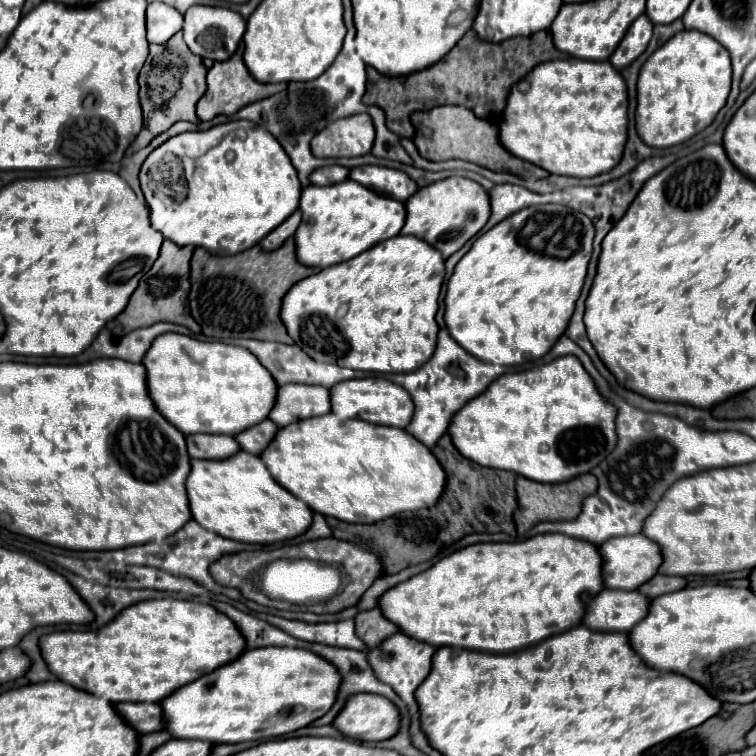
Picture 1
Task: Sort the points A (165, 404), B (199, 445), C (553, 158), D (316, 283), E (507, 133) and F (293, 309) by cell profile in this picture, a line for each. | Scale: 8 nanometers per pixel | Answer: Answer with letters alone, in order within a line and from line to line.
A
B
C E
D F

